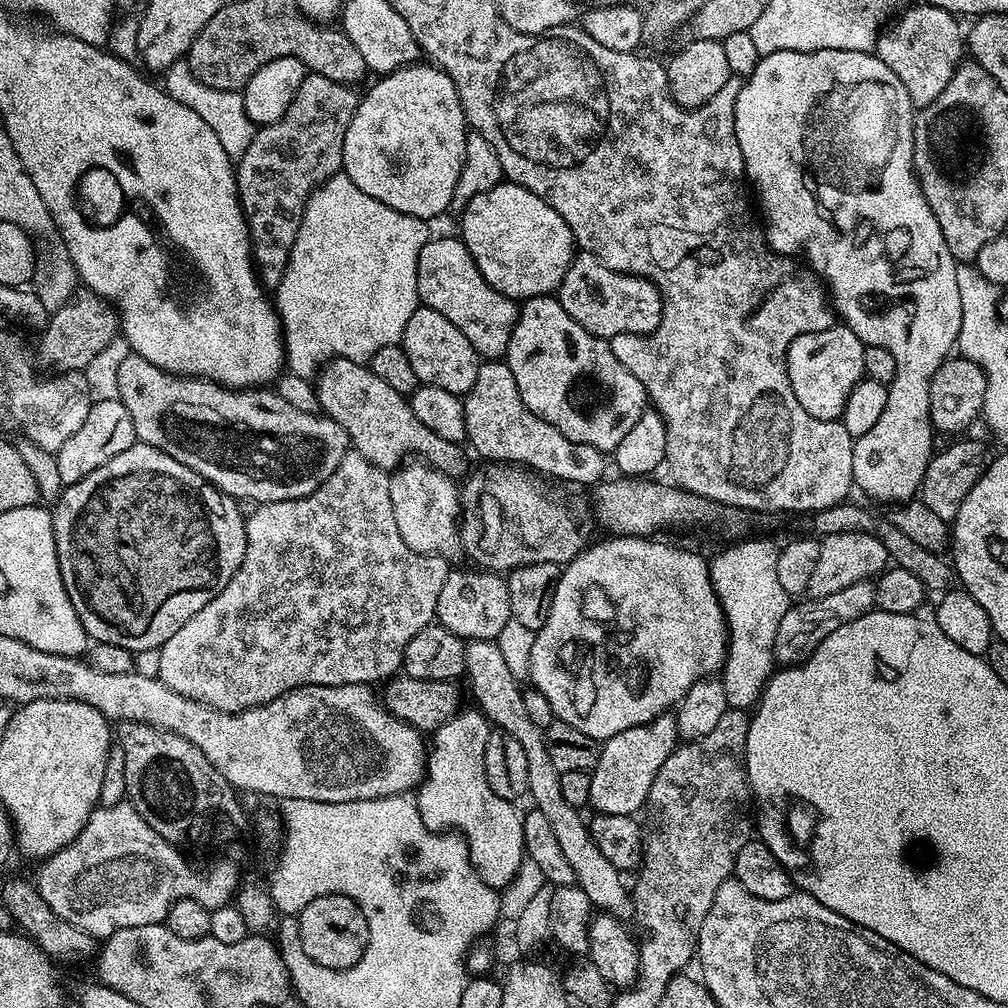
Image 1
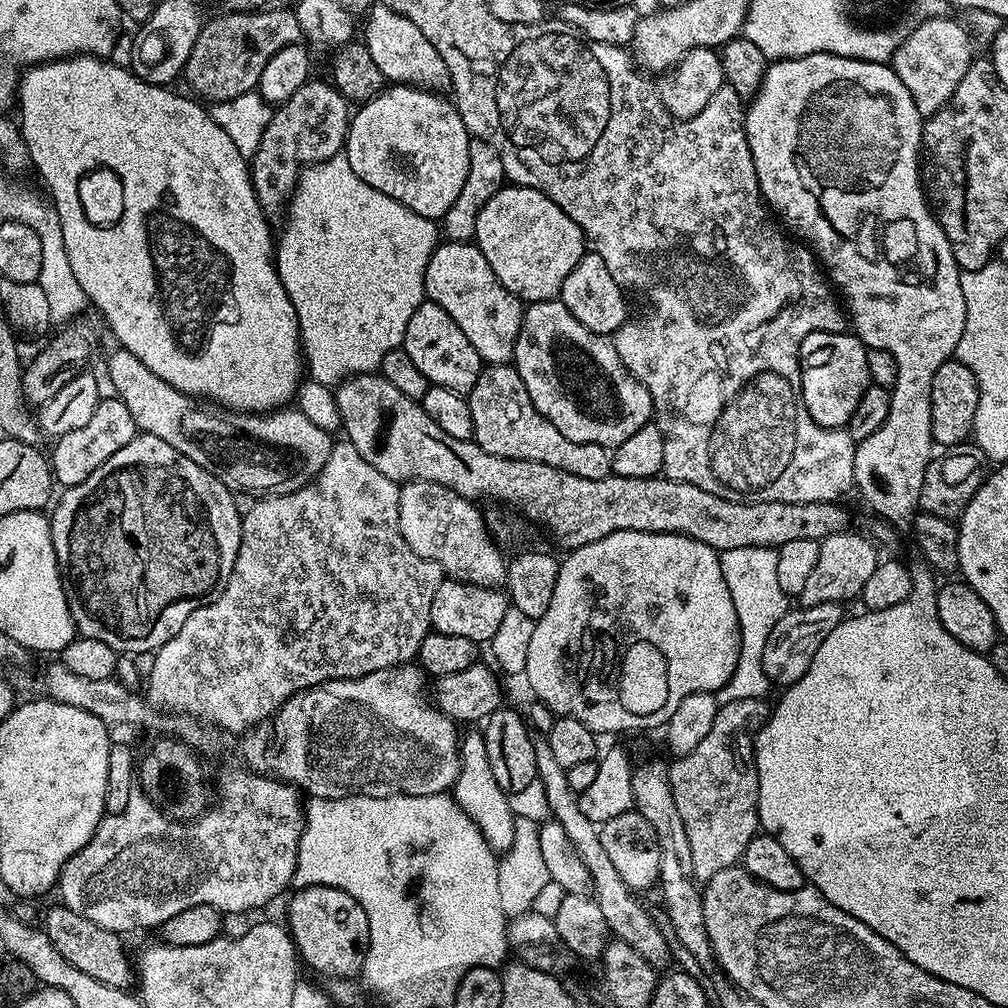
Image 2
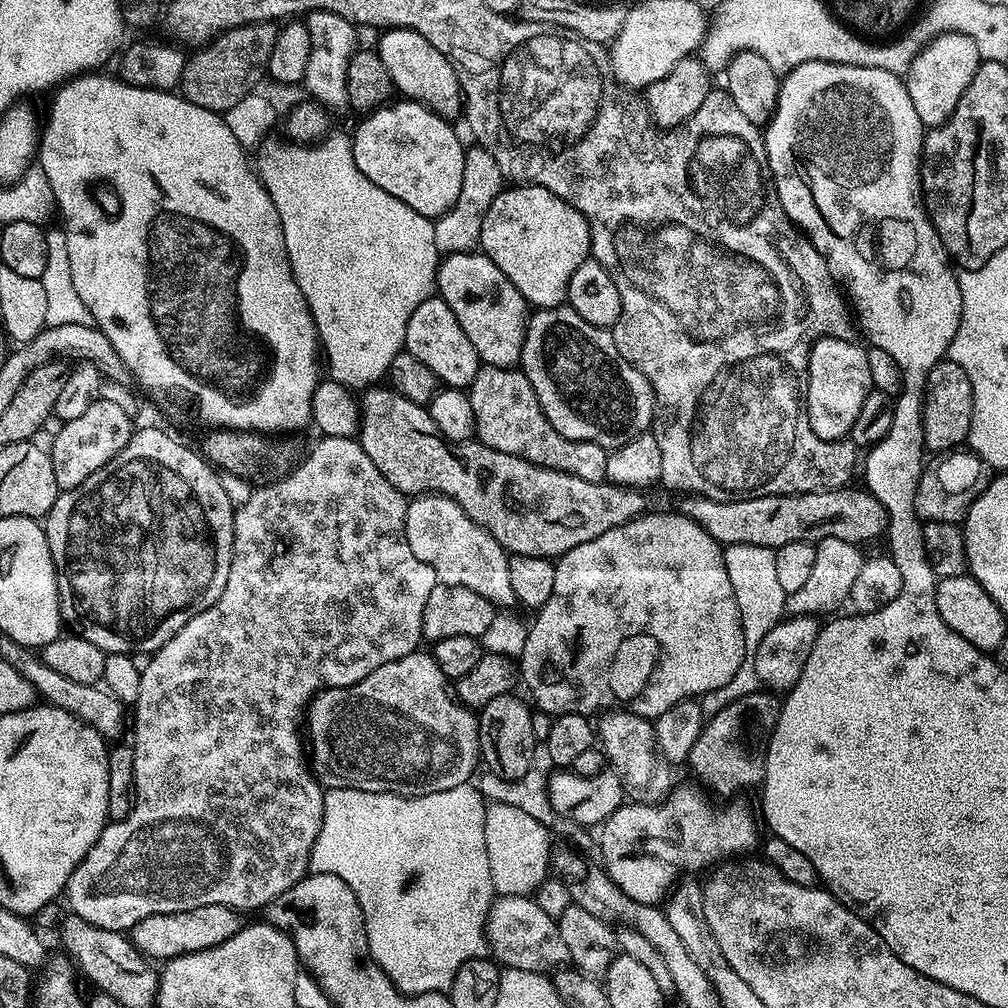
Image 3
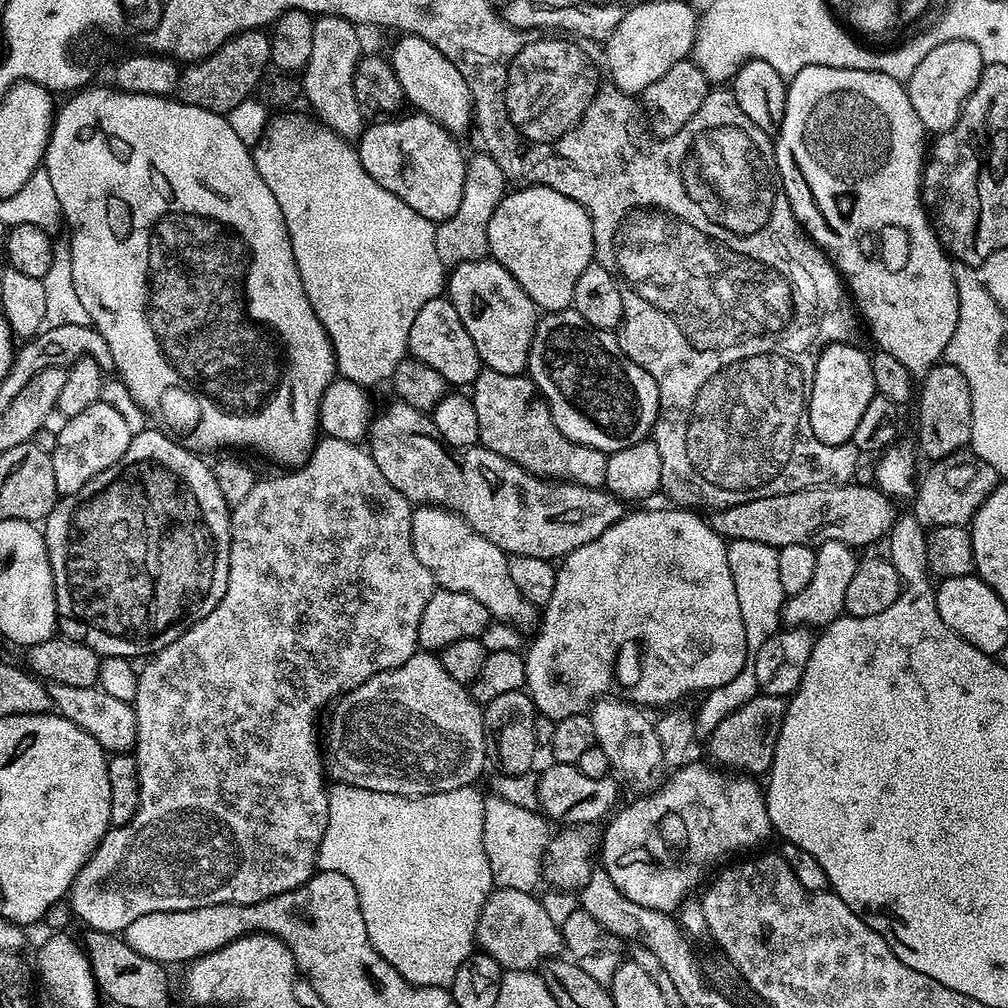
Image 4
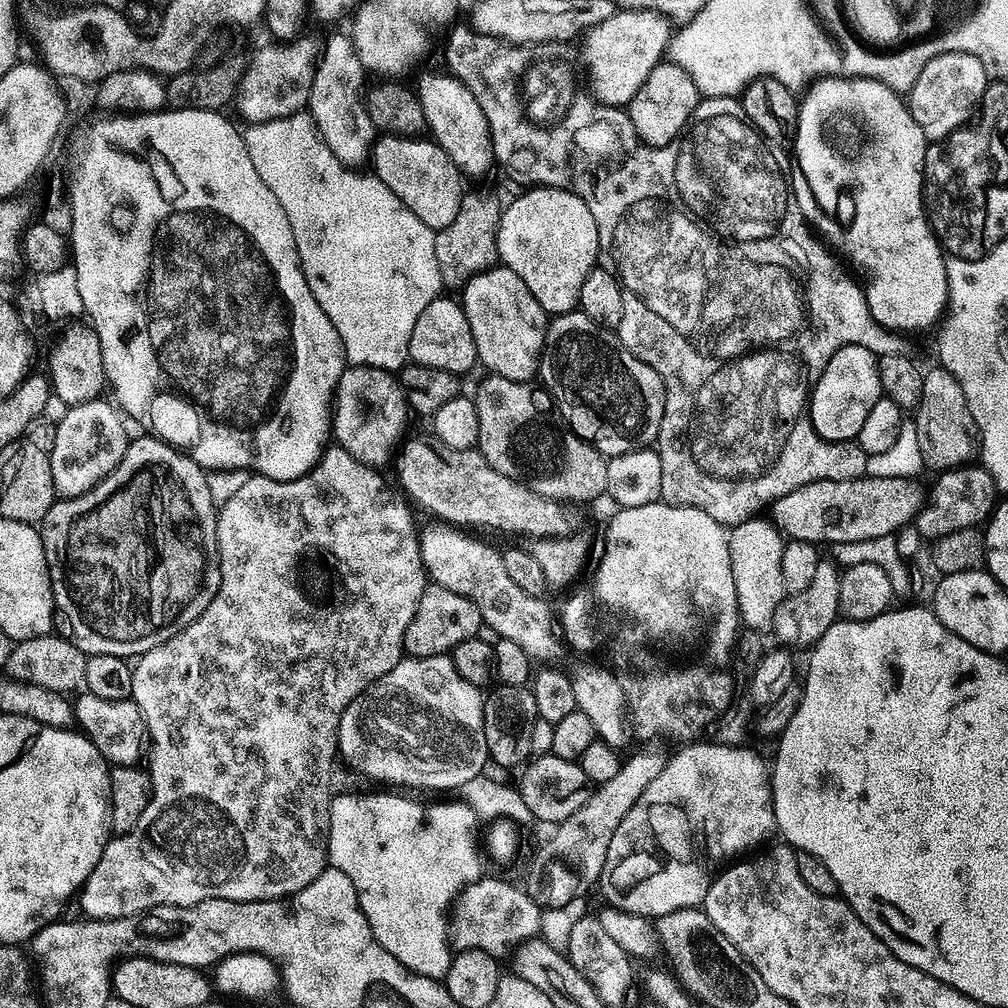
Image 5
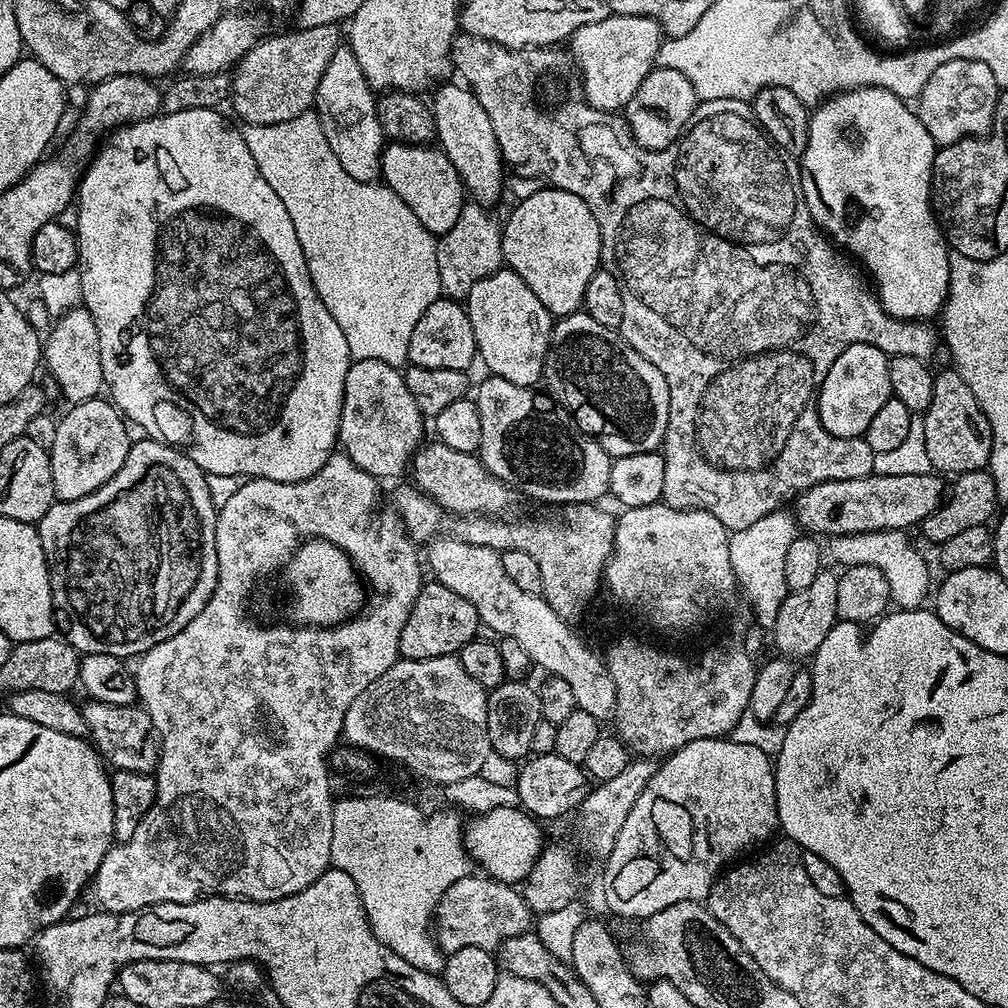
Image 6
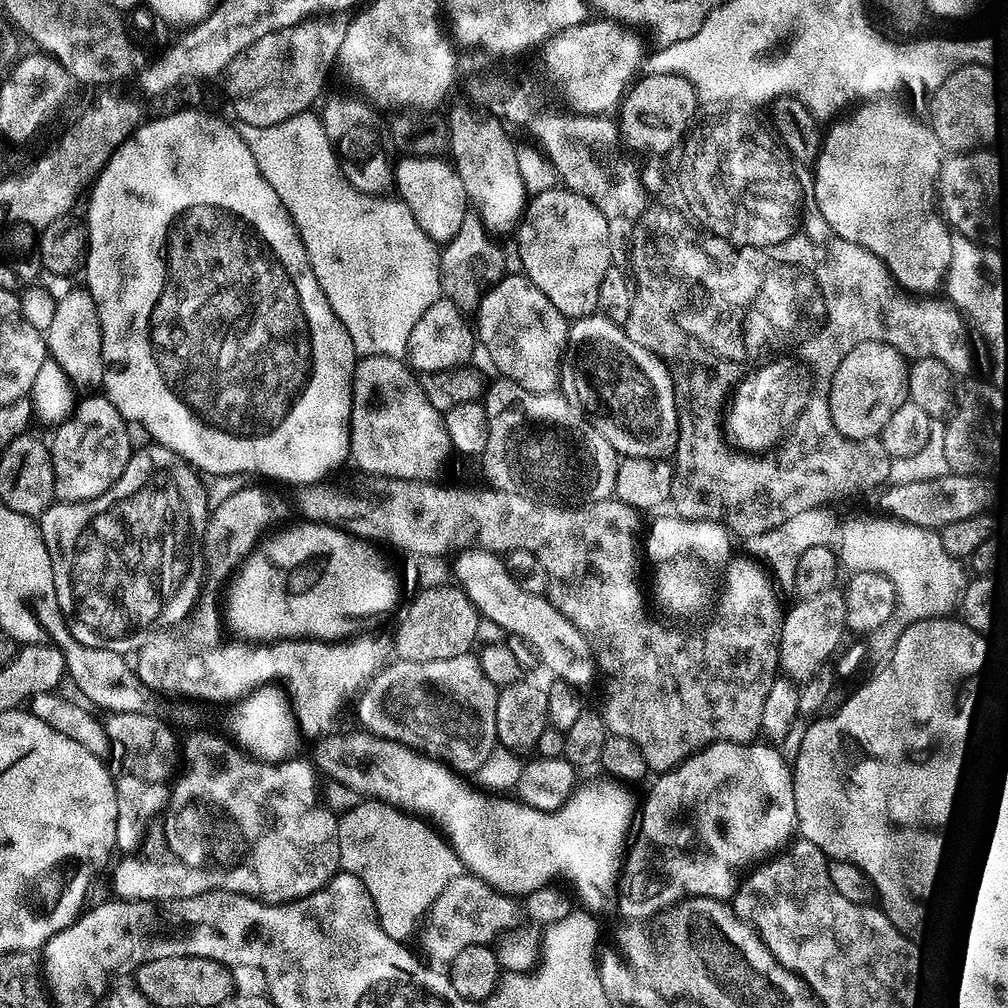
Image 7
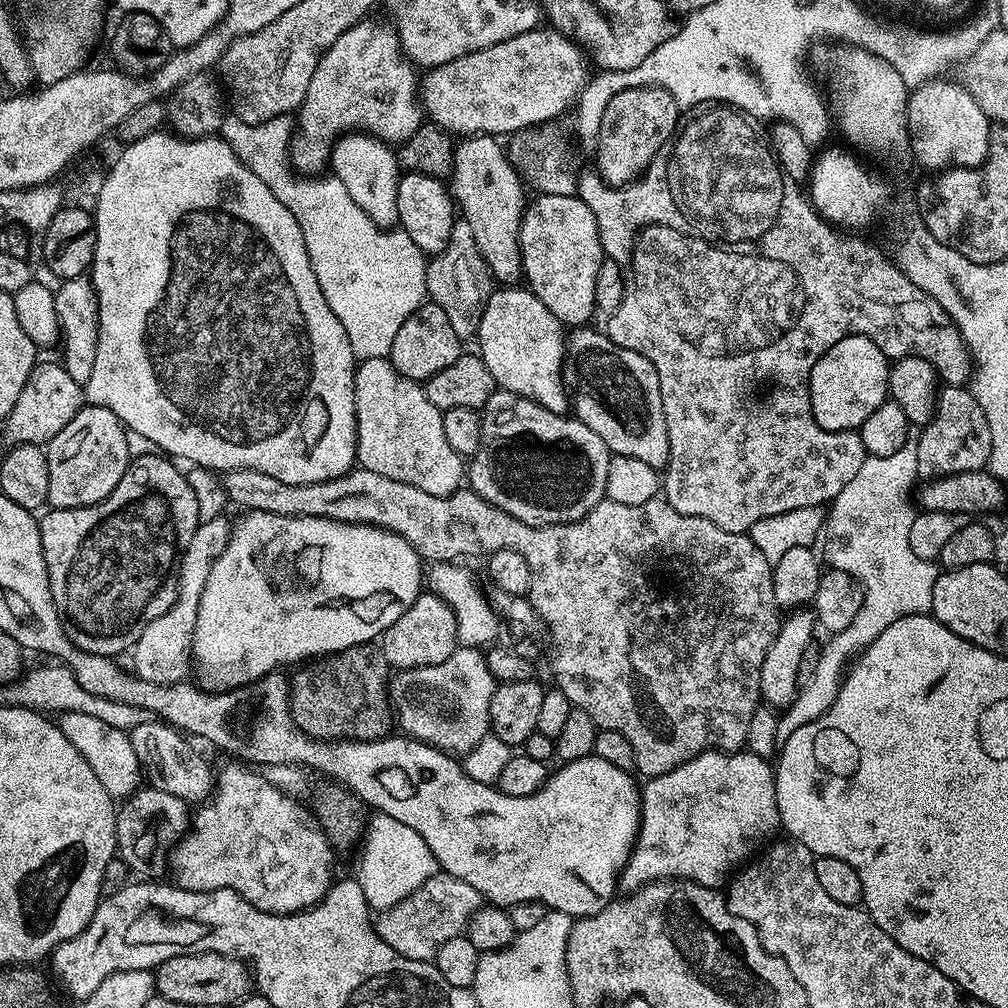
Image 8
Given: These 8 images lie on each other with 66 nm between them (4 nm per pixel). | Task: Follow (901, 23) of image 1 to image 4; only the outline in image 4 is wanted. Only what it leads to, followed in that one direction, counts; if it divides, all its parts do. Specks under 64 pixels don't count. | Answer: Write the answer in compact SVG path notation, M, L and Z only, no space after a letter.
M972 41L942 42L918 62L918 70L906 81L910 106L929 133L950 130L958 122L962 106L975 87L980 84L986 65L982 54Z

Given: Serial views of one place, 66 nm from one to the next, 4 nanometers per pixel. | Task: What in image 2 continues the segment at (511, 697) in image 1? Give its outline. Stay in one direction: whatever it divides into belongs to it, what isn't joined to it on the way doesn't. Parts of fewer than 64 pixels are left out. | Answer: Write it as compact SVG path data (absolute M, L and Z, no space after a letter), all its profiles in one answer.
M533 739L532 745L534 746L536 779L542 782L542 787L546 790L551 819L560 823L562 830L566 832L570 842L574 844L574 850L578 854L578 858L588 867L588 873L592 879L591 895L602 910L602 918L606 918L609 933L615 939L626 942L626 946L638 950L638 954L642 954L642 958L646 958L646 962L650 962L652 968L664 970L663 968L668 964L669 940L665 929L663 927L660 929L652 921L651 914L636 901L637 893L628 888L626 882L622 882L618 870L614 870L614 862L610 862L610 858L606 855L606 849L602 847L599 827L593 820L586 818L586 814L582 814L578 794L572 789L570 782L566 782L568 770L558 766L558 761L554 759L554 754L550 750L547 739Z

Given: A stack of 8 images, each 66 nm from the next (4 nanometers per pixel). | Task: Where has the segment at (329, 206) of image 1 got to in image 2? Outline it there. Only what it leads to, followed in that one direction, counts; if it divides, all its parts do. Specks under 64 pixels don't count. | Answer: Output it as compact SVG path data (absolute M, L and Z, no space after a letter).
M344 154L330 158L321 164L311 164L300 173L296 189L292 192L292 198L286 205L287 216L288 221L284 224L284 237L281 240L279 237L278 243L275 245L274 259L278 278L290 298L290 302L294 306L294 314L298 318L302 360L306 365L307 375L318 383L335 386L350 376L375 373L380 367L382 358L386 358L386 354L390 354L390 350L403 345L406 325L410 322L410 317L414 314L414 310L418 310L420 304L425 303L424 279L426 278L426 266L438 243L437 221L426 218L422 214L414 214L414 210L402 206L402 202L394 202L394 198L390 198L390 194L382 194L382 190L374 190L374 186L362 182L362 178L358 178L358 174L354 174L347 155Z

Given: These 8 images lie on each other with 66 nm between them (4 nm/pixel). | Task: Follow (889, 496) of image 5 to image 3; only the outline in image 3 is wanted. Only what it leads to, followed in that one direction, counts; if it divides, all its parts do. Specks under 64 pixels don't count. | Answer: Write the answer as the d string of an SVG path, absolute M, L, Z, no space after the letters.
M845 486L832 492L799 492L797 496L763 496L749 500L711 500L705 496L688 494L683 497L679 511L694 523L706 530L710 538L722 546L745 544L777 549L786 546L786 542L819 542L826 538L842 538L842 542L863 545L863 540L872 540L875 536L883 537L886 532L884 507L872 493L863 487Z

